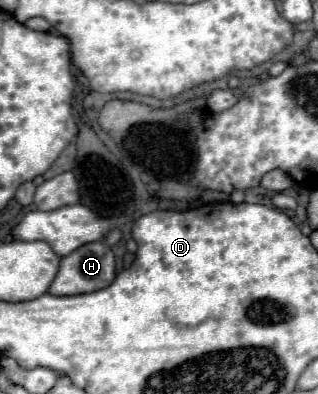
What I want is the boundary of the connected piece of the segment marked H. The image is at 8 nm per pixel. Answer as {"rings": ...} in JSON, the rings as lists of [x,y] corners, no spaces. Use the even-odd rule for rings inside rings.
{"rings":[[[93,241],[61,257],[57,275],[49,285],[51,295],[91,293],[111,285],[115,279],[115,257],[109,245]]]}

